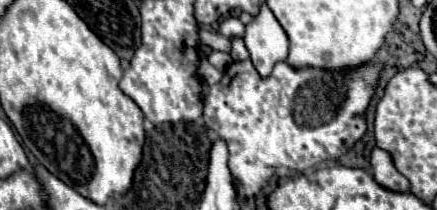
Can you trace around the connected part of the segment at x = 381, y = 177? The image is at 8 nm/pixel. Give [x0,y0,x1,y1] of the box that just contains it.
[371,147,409,193]

